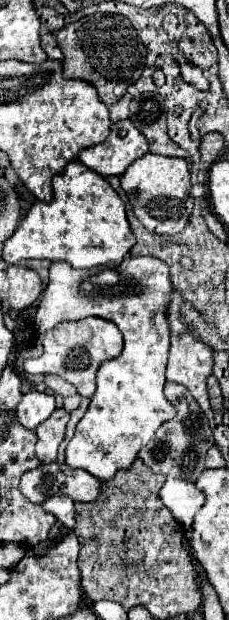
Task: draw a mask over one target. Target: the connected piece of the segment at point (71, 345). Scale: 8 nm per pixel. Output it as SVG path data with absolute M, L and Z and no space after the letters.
M90 316L78 322L60 322L40 336L44 354L24 362L24 370L32 374L56 374L78 388L80 396L90 398L96 390L96 370L102 362L116 358L122 352L122 334L110 320Z

